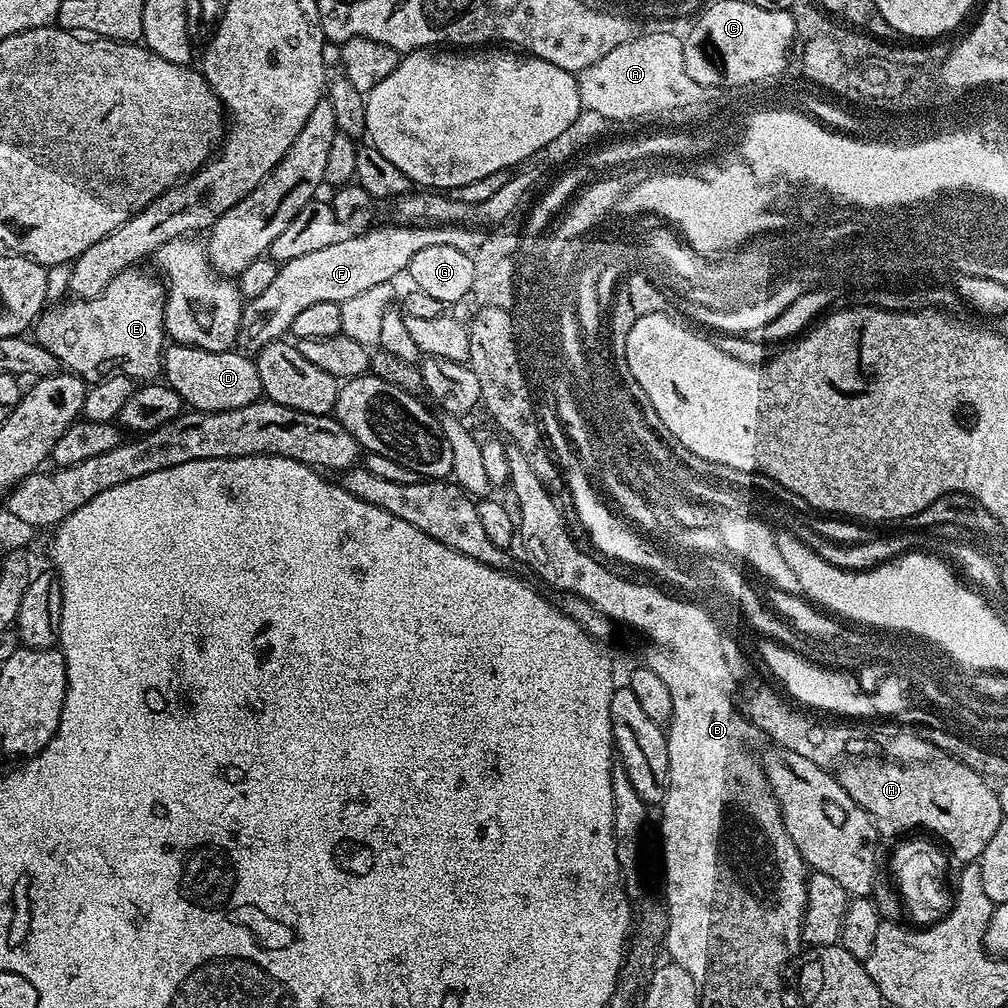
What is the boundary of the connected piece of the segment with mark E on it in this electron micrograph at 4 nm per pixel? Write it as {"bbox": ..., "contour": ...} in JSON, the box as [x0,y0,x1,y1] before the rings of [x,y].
{"bbox":[34,267,166,382],"contour":[[[135,267],[118,274],[102,290],[102,294],[90,297],[89,300],[69,299],[55,306],[45,307],[39,320],[34,325],[34,339],[67,371],[81,376],[85,382],[105,380],[111,376],[129,376],[134,382],[152,382],[161,375],[162,353],[166,347],[164,330],[164,305],[166,289],[159,279],[151,280],[148,276],[136,272]]]}

